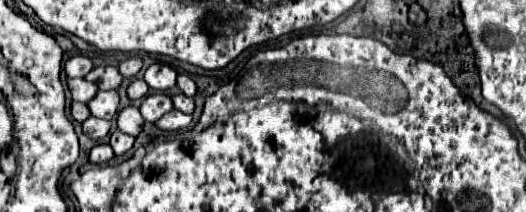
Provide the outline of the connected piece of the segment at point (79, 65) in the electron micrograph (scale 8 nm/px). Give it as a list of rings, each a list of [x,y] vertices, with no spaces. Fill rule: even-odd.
[[[74,55],[74,57],[70,57],[66,61],[64,71],[66,71],[68,77],[86,77],[92,71],[92,67],[94,65],[92,65],[90,57],[86,57],[86,55]]]

